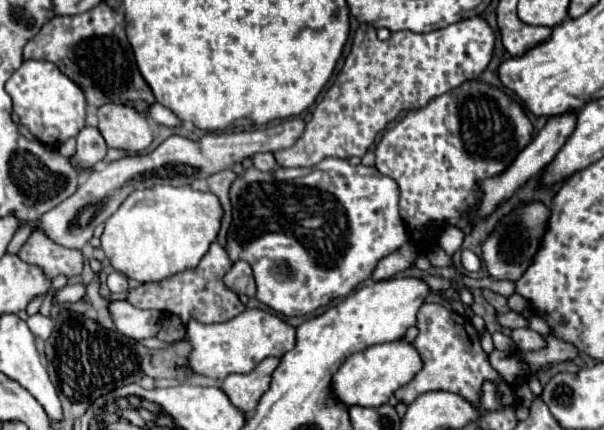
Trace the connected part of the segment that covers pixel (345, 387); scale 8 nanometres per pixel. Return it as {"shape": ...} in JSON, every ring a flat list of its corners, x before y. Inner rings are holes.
{"shape":[[398,339,392,343,372,345,360,353,350,355,344,365,338,369,332,381,332,391,346,405,362,405,362,407,380,407,388,403,396,389,412,381,412,377,422,369,422,357,414,349,412,343]]}

